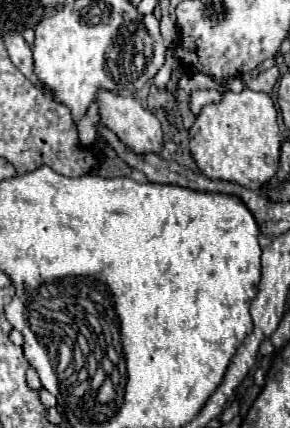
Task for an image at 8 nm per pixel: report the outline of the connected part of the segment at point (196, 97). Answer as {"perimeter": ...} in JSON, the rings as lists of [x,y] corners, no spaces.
{"perimeter":[[[193,90],[191,92],[191,110],[193,110],[193,114],[197,116],[199,110],[205,104],[219,102],[219,98],[221,98],[221,92],[217,92],[217,90]]]}

